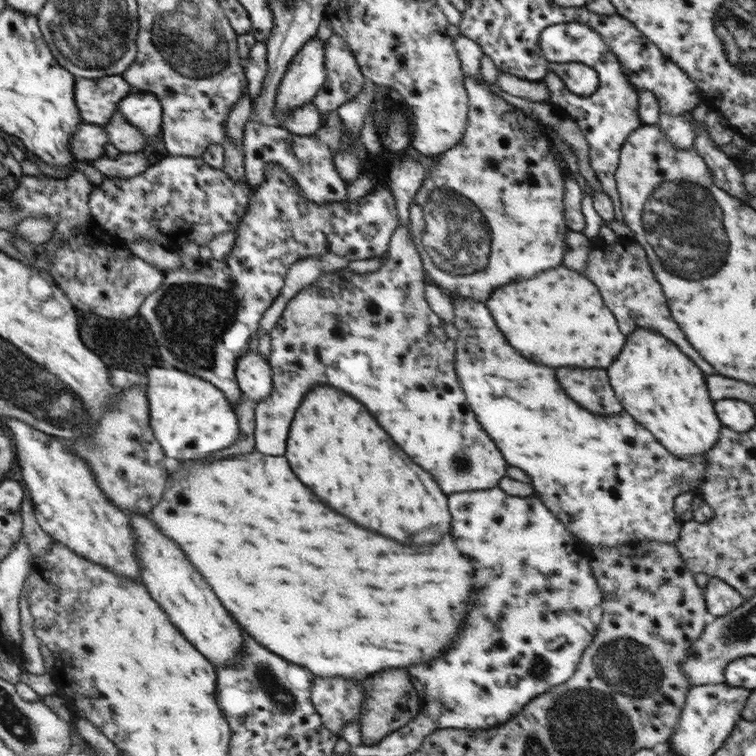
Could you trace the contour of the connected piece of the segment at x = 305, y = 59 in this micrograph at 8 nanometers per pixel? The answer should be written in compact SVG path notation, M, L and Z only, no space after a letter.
M313 36L289 64L289 70L285 72L278 87L273 108L276 125L282 126L287 114L309 104L325 86L327 78L325 42Z

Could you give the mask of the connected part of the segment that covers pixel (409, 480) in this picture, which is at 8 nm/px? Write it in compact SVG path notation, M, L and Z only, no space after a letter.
M320 385L309 391L310 396L305 396L306 404L298 408L298 420L293 420L294 432L289 434L290 452L286 452L286 458L300 482L322 498L322 502L330 502L328 506L332 510L402 544L424 544L444 538L450 532L452 518L446 504L448 495L440 490L434 478L426 470L418 468L376 424L364 404L354 400L347 392L332 385Z

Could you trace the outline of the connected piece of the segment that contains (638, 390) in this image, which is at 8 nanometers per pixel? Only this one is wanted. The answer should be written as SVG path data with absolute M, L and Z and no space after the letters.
M636 328L630 336L630 344L626 344L626 352L622 352L618 360L614 360L614 368L608 368L608 372L610 384L618 388L616 395L624 410L645 425L671 453L683 459L689 459L692 455L705 455L720 440L723 425L717 415L716 402L710 396L708 377L702 368L668 337L652 329Z

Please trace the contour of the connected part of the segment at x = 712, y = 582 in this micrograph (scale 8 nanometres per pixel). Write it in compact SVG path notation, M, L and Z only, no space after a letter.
M711 577L708 581L706 586L706 604L709 604L712 618L732 612L744 601L745 598L721 578Z

